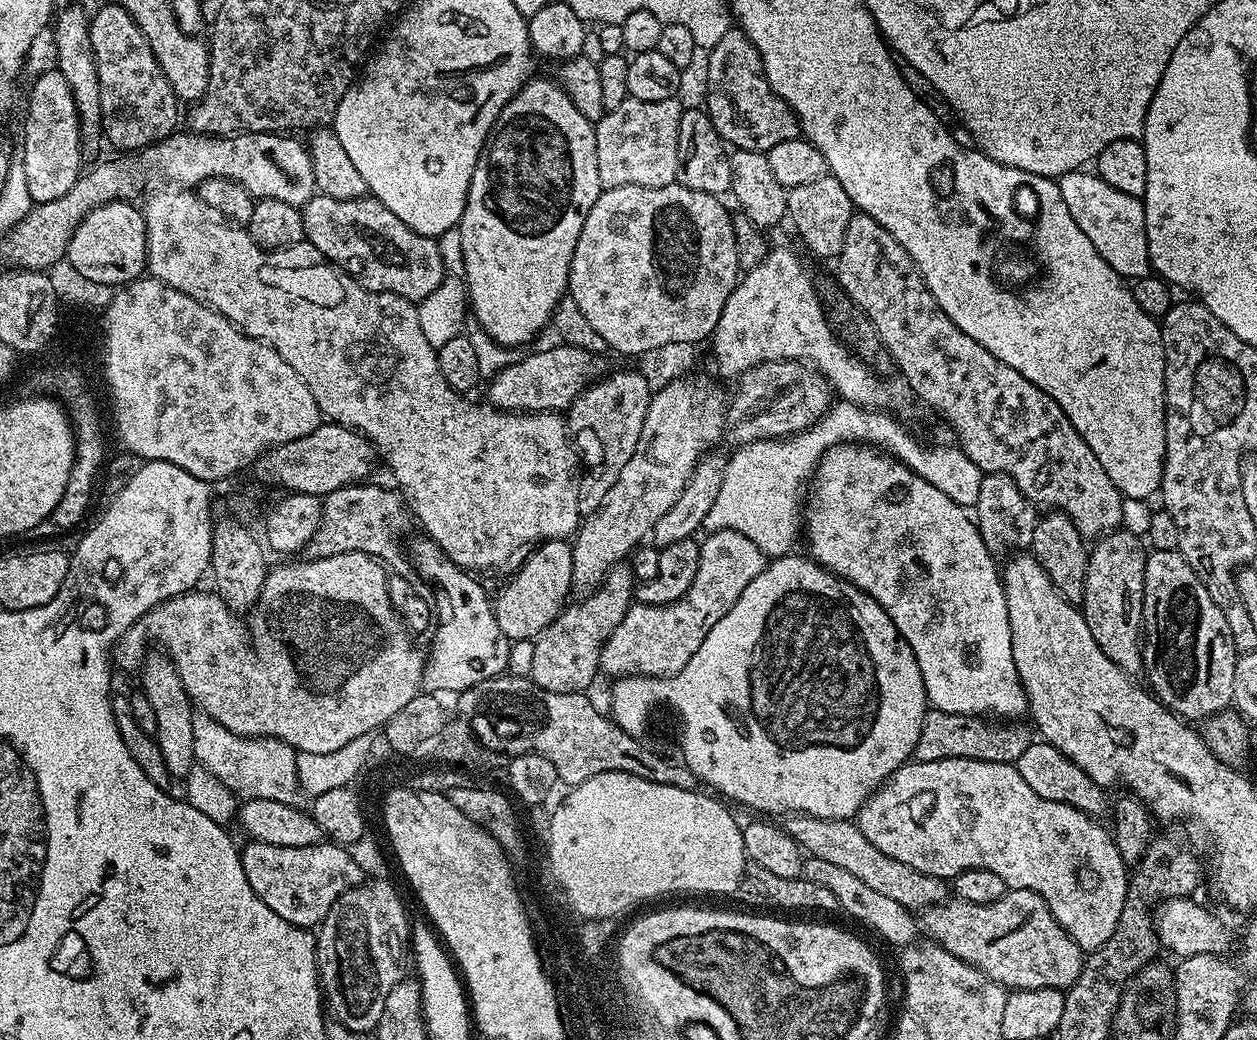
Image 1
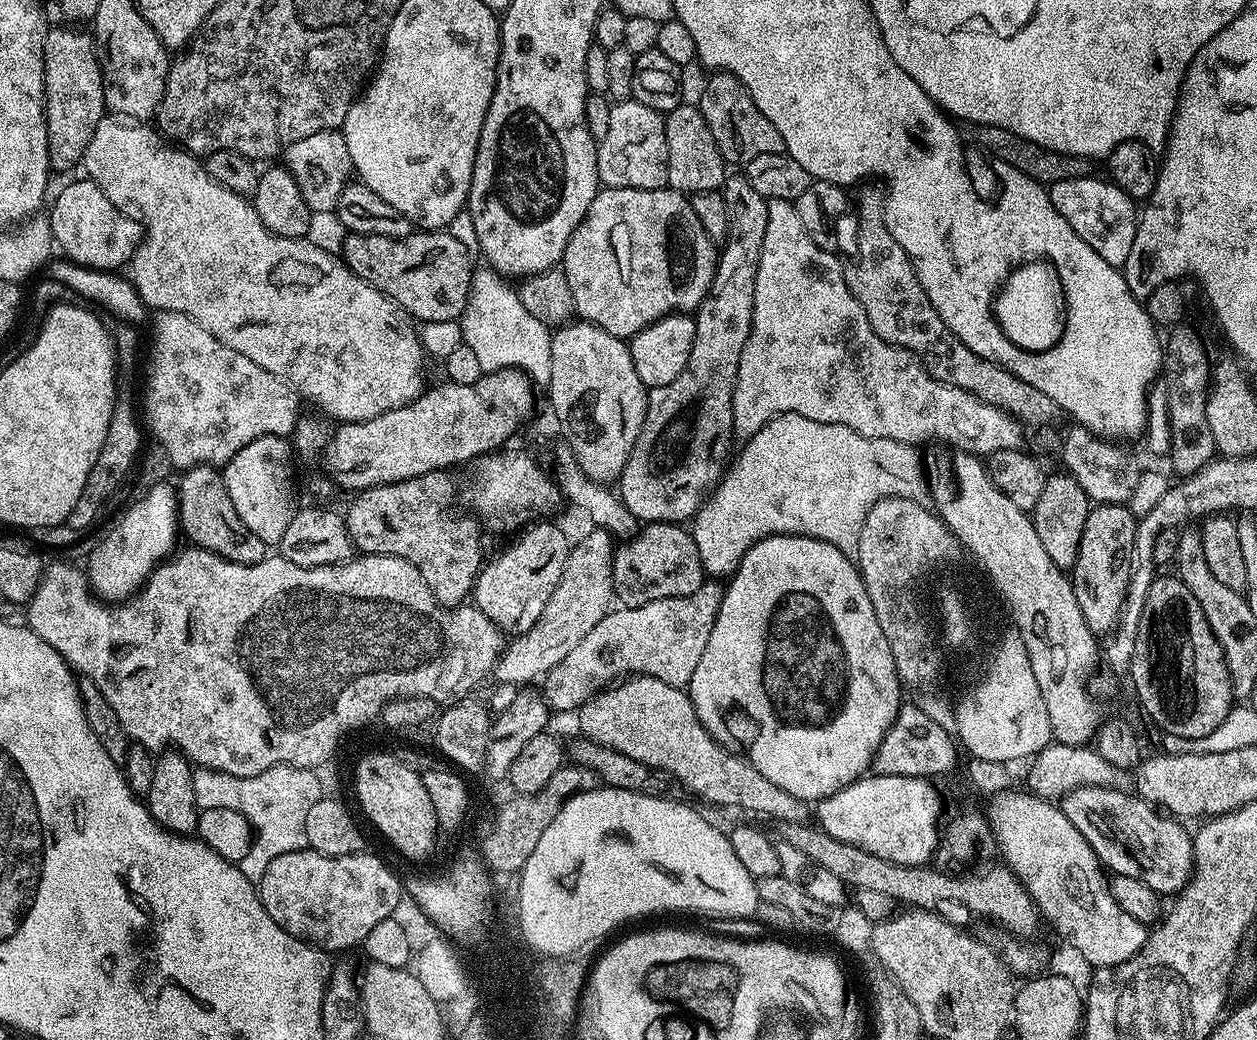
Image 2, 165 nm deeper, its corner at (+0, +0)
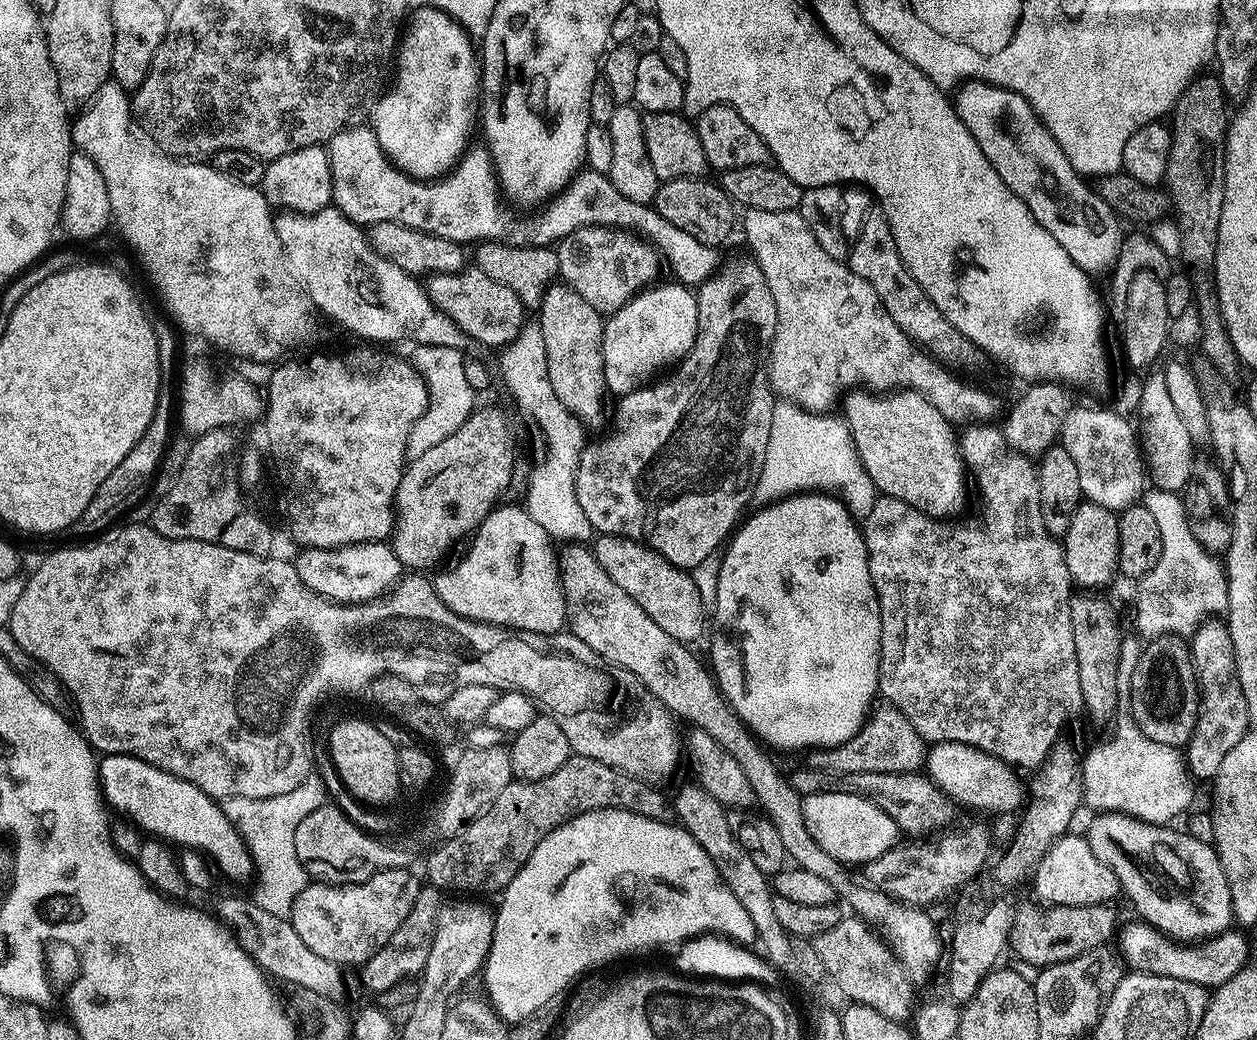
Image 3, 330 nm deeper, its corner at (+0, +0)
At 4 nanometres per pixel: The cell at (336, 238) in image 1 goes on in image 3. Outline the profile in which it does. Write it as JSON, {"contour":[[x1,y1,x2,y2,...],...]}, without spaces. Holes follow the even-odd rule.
{"contour":[[465,266,456,272,438,272,429,275,427,280,426,291,434,306,449,316,467,336,490,348,503,349,526,324,526,309,518,302,518,294,514,294,510,286,502,286,502,282,494,282,494,278,482,274,475,266]]}

